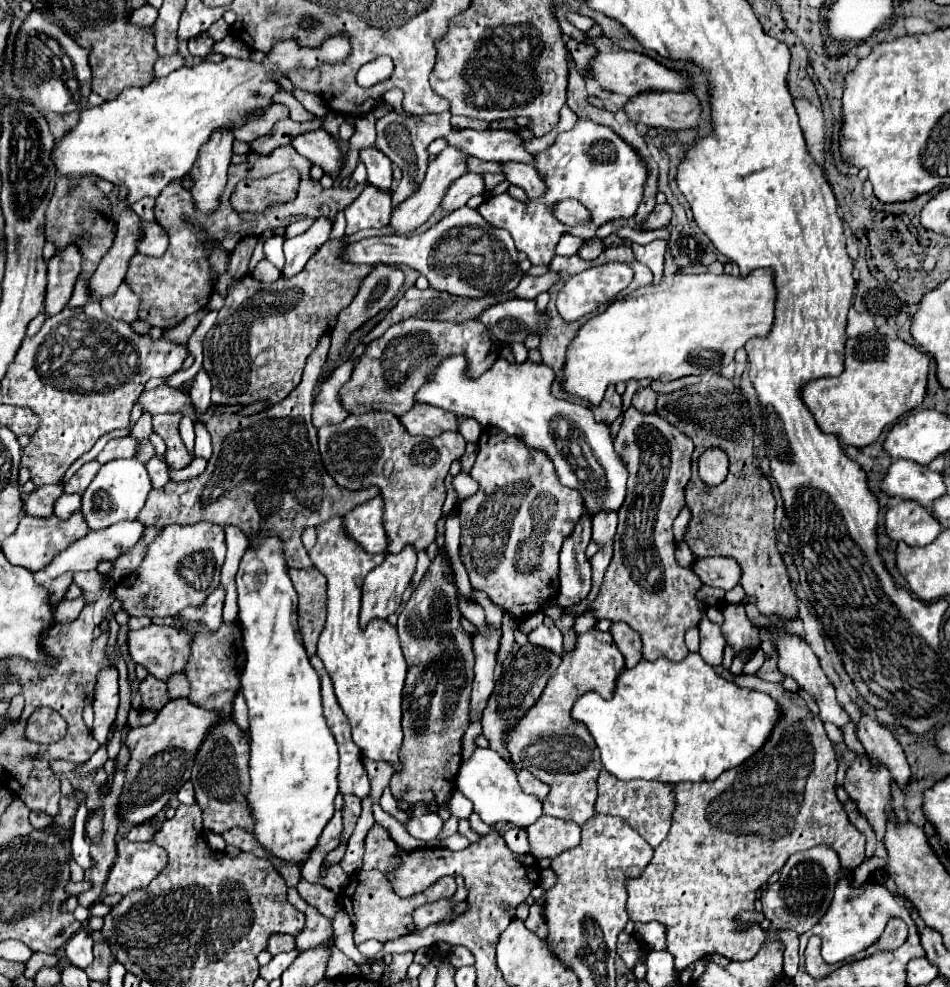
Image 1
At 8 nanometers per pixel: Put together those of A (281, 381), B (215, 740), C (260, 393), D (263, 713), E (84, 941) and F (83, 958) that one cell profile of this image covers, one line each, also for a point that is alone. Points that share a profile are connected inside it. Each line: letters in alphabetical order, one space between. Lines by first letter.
A C
B
D
E F

